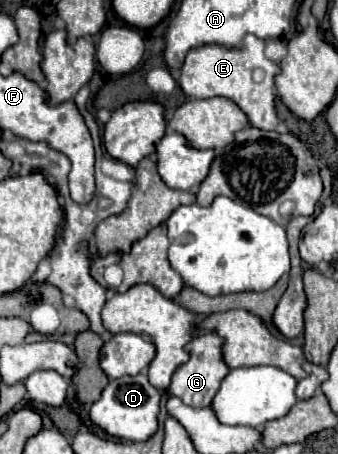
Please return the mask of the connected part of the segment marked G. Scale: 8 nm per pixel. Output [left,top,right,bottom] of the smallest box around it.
[169,332,229,408]

